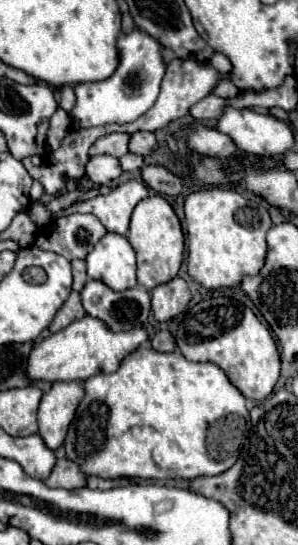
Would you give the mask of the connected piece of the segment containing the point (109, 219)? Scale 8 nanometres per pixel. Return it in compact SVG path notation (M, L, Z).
M127 180L115 186L109 194L99 194L83 204L73 204L71 208L63 208L63 212L55 212L53 218L69 216L71 212L91 212L101 224L115 234L127 234L129 218L135 204L149 196L149 188L141 180Z

